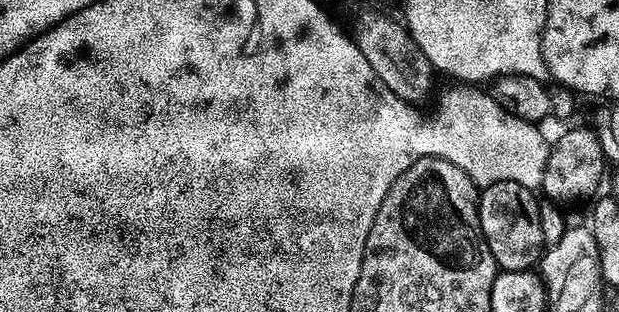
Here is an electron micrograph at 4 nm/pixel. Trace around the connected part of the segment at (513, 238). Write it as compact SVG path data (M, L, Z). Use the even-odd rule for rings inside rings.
M496 181L496 185L481 188L478 216L488 249L492 249L492 257L502 271L524 271L539 262L544 247L540 233L540 199L531 188L516 185L516 181Z

